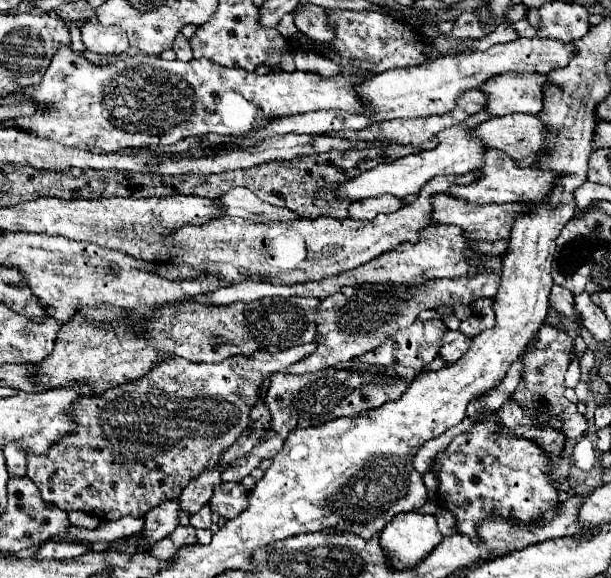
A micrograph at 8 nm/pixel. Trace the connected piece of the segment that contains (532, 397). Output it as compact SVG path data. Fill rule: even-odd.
M543 325L535 335L535 347L531 351L521 353L525 367L523 367L523 373L521 373L521 383L517 385L515 393L511 395L511 399L515 403L521 403L521 407L534 412L541 424L549 425L551 417L561 419L563 425L561 425L559 433L565 435L565 441L579 439L587 431L585 417L579 415L577 407L563 397L565 367L569 367L569 363L571 363L571 351L573 351L573 341L571 341L567 331L551 327L551 325ZM533 367L541 367L541 369L533 373Z

